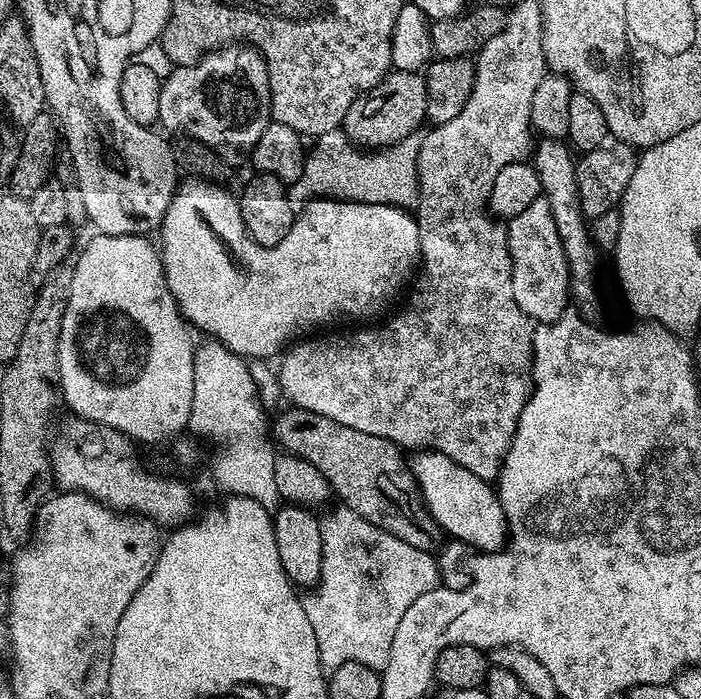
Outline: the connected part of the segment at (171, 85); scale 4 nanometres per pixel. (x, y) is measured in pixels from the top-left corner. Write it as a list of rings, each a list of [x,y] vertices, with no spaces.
[[[225,46],[207,53],[197,64],[176,66],[171,70],[168,80],[166,76],[160,86],[159,123],[172,132],[185,132],[188,135],[185,137],[211,148],[225,165],[232,166],[239,162],[240,156],[247,157],[270,120],[262,99],[268,95],[268,75],[259,55],[246,46]]]

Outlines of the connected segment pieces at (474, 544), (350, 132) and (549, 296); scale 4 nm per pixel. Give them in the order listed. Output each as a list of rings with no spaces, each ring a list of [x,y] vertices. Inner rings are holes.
[[[424,450],[413,456],[416,457],[410,460],[410,471],[413,480],[418,485],[418,495],[423,500],[429,515],[436,521],[441,530],[447,533],[447,535],[449,532],[452,535],[449,537],[453,541],[459,542],[469,549],[477,548],[480,554],[491,554],[501,551],[506,544],[506,521],[503,508],[499,504],[499,497],[494,491],[493,485],[487,480],[470,474],[468,470],[458,466],[458,462],[446,458],[446,454],[441,452]]]
[[[389,71],[384,79],[363,96],[359,96],[346,110],[342,131],[357,146],[368,150],[379,150],[389,144],[413,135],[420,123],[425,123],[428,108],[428,81],[419,71]]]
[[[542,194],[522,214],[507,221],[506,239],[512,259],[514,302],[533,322],[550,324],[559,320],[565,315],[568,300],[570,304],[568,259],[562,250],[562,238],[558,238],[558,226],[554,226],[554,214],[550,214],[550,202]]]

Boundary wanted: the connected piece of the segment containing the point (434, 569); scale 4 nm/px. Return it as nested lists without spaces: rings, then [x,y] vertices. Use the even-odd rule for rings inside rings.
[[[340,506],[337,509],[332,520],[328,524],[326,522],[322,530],[322,574],[318,591],[309,593],[303,599],[303,609],[306,610],[310,626],[314,626],[320,665],[324,667],[325,673],[331,674],[346,662],[362,662],[362,666],[382,670],[389,662],[390,645],[403,615],[422,594],[435,591],[439,585],[439,565],[431,553],[394,538],[349,508]]]

